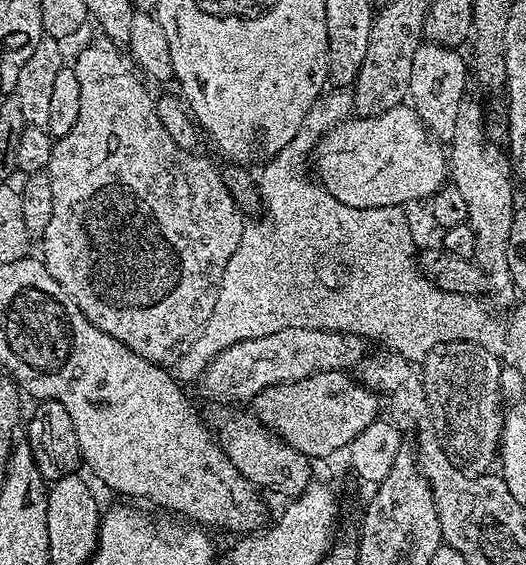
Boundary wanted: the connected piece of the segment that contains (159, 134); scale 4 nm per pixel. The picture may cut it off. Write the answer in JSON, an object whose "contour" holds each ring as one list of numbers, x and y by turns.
{"contour":[[98,37,90,41,89,47,78,53,77,63,72,64,73,72,79,77,79,117,75,120,71,133,53,144,47,170,51,177,51,197,55,197,55,210,51,213,51,225,47,225,45,236,39,240,39,255,47,273,51,273,51,277,55,277,59,285,63,285,65,292,72,297,75,305,79,305,83,317,87,317,91,325,103,329,103,333,115,337,115,341,127,345,127,349,139,353,139,357,150,359,152,363,164,364,165,358,173,350,176,352,186,341,192,340,211,317,211,309,215,309,215,297,223,281,223,269,227,269,227,261,231,261,231,253,235,253,243,237,247,219,231,197,225,184,225,176,219,167,217,171,211,160,204,159,193,151,185,151,175,145,175,141,171,141,167,129,163,129,163,121,159,121,154,96,149,96,148,89,141,84,142,76,134,70,126,56,126,60,121,56,121,51,122,48,113,40]]}

